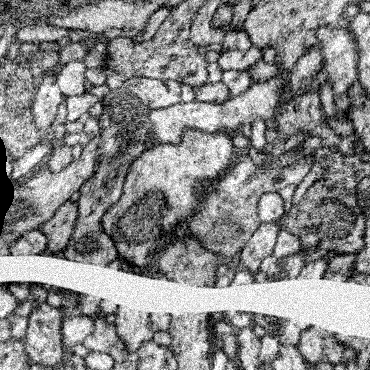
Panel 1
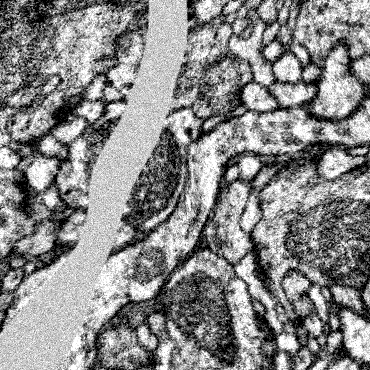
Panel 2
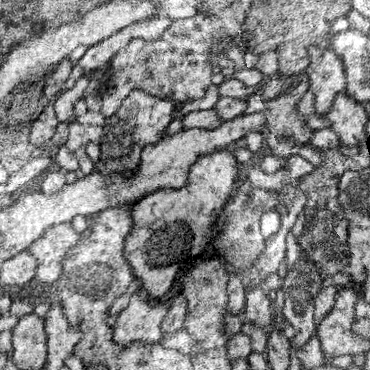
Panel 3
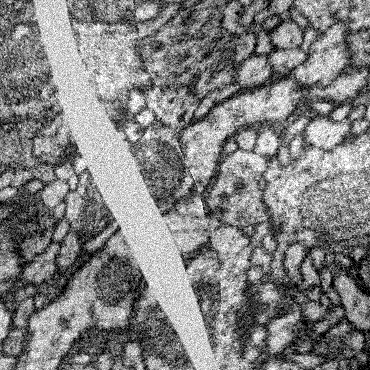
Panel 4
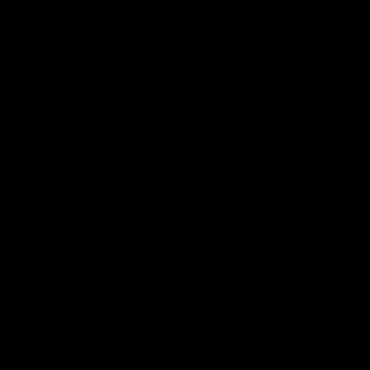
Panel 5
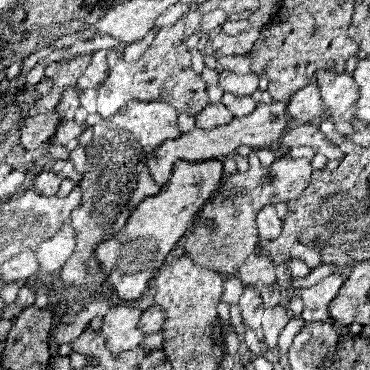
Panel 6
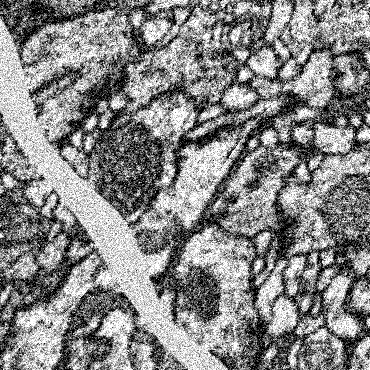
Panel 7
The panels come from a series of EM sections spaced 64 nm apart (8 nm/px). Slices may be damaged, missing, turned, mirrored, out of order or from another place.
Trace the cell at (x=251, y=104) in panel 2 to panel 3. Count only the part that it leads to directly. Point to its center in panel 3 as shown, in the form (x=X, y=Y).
(x=203, y=120)

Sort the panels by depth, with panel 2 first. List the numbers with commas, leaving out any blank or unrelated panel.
2, 4, 7, 6, 1, 3

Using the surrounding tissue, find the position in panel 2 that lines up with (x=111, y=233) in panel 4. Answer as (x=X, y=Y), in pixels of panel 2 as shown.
(x=159, y=222)

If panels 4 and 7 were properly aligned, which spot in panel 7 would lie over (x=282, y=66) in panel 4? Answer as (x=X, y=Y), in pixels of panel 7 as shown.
(x=271, y=92)

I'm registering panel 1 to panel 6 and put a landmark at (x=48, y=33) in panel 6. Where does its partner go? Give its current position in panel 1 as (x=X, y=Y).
(x=54, y=7)

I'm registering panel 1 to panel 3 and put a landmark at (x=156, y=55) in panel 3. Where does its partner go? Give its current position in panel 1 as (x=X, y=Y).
(x=148, y=49)

